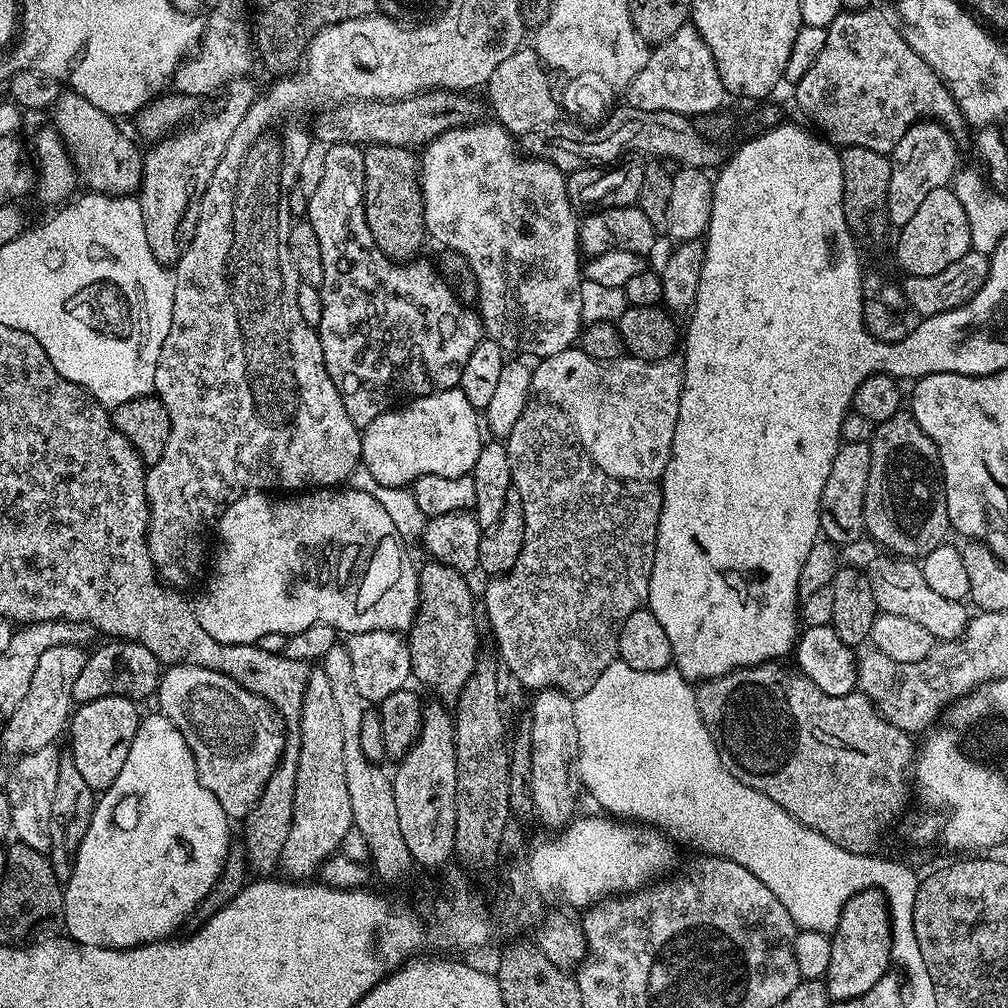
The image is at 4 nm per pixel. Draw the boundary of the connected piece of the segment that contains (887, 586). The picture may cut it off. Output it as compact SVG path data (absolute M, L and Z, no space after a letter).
M879 556L868 567L866 579L871 582L875 604L880 612L908 618L910 622L918 622L918 626L930 630L933 641L959 640L968 629L969 605L964 600L942 598L942 594L930 590L920 564L911 559Z

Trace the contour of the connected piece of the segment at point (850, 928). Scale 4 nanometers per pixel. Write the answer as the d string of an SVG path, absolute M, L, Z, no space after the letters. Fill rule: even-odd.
M871 887L865 888L863 892L856 892L853 896L844 901L844 909L838 918L836 931L831 933L832 957L827 974L822 981L827 989L829 997L833 1001L849 1000L870 990L889 971L888 964L892 957L892 919L888 916L888 901L884 893Z

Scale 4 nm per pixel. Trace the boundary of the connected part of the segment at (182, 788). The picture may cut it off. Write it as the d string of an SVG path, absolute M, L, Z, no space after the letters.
M153 714L145 715L140 721L138 730L134 734L134 742L130 742L130 754L126 754L126 763L122 766L122 771L118 773L118 778L109 788L103 789L99 793L96 809L90 818L90 826L82 838L82 842L76 848L72 858L72 877L63 885L64 890L64 919L62 927L65 928L67 939L76 940L82 946L102 946L103 948L137 948L140 944L153 944L156 940L166 940L173 935L172 932L187 916L191 917L195 913L196 907L210 894L210 886L218 878L218 874L224 865L224 859L228 857L230 843L228 844L228 827L230 821L228 815L218 806L218 798L202 786L202 782L196 773L194 758L190 746L186 746L186 738L170 722L170 718Z

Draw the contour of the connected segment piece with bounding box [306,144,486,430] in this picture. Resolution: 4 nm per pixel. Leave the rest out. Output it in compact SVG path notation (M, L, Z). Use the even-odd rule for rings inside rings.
M330 144L326 150L326 166L322 173L322 182L318 182L318 190L308 197L308 210L306 219L314 226L314 234L318 234L318 246L322 246L322 274L324 281L318 286L322 298L322 322L318 325L320 333L320 345L324 355L324 365L334 382L334 386L340 392L342 402L346 406L346 414L363 430L378 414L388 411L397 402L405 398L428 396L432 392L441 392L447 388L459 385L462 378L462 370L474 354L474 346L478 346L480 340L485 339L484 322L480 318L479 311L472 312L467 303L458 295L449 281L440 275L437 265L428 260L413 258L407 262L397 262L382 254L374 242L374 234L370 234L370 226L366 226L366 214L364 213L364 153L355 144Z

